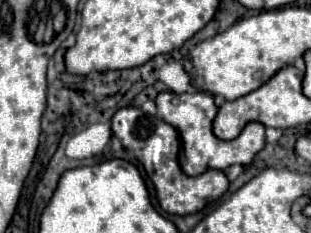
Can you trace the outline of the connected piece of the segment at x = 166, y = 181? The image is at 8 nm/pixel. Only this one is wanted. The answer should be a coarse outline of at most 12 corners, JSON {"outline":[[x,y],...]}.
{"outline":[[139,107],[113,135],[145,167],[163,211],[191,215],[227,191],[223,171],[181,171],[179,135]]}

